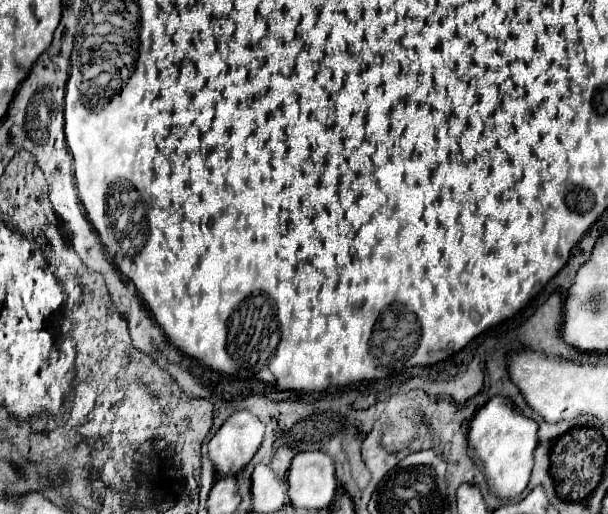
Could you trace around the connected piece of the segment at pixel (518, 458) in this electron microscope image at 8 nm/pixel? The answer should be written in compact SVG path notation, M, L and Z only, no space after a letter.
M494 396L486 402L470 422L468 432L468 456L476 462L486 476L488 488L498 498L516 498L528 486L532 472L532 452L538 446L538 424L516 410L516 406L504 398Z

